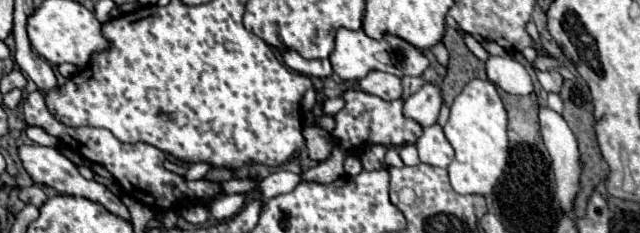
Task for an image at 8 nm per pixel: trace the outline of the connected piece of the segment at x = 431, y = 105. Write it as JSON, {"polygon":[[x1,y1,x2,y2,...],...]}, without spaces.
{"polygon":[[424,83,424,87,418,93,410,95,404,101,404,117,414,119,422,127,430,127,438,119,440,105,442,105,440,87,436,87,432,83]]}

